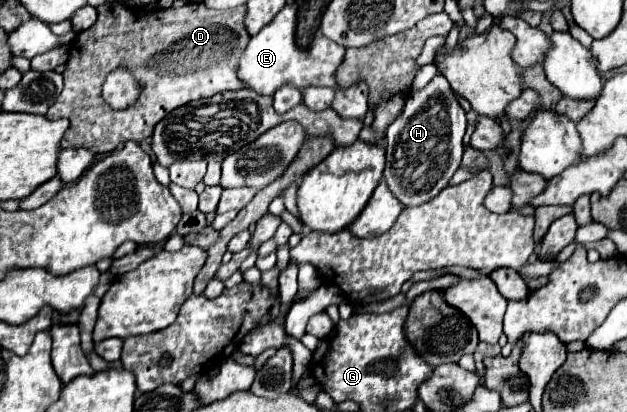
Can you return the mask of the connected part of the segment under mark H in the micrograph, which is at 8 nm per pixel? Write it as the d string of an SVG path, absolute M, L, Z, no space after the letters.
M437 74L423 90L409 94L405 110L387 128L387 162L383 172L389 190L405 208L421 206L433 200L449 184L461 166L465 130L465 112L457 104L455 92L441 74Z

